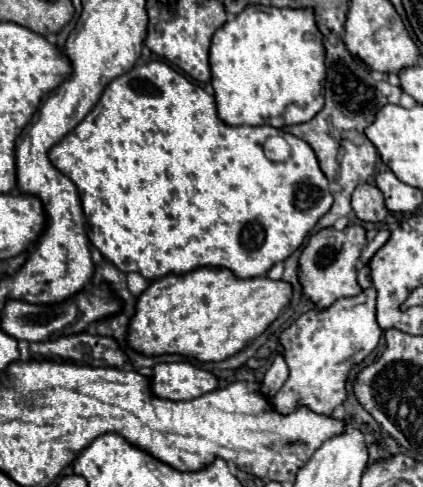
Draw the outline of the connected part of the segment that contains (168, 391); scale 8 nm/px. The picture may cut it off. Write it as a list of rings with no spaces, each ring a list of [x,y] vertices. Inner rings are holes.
[[[190,362],[158,364],[150,378],[150,388],[160,398],[192,400],[218,388],[218,378]]]

